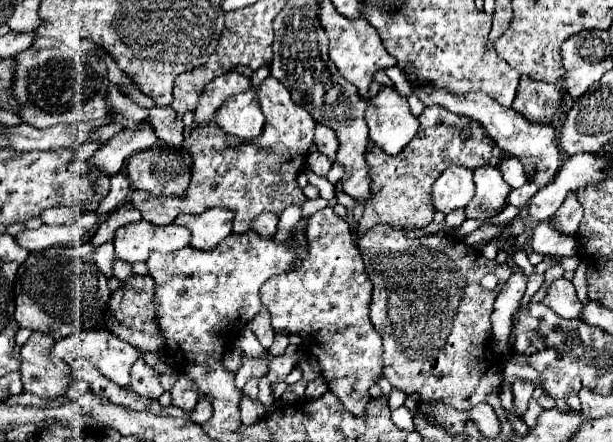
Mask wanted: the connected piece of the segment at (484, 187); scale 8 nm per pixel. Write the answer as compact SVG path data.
M490 165L474 169L474 185L476 185L476 193L464 209L466 217L488 219L498 215L510 193L510 187L508 183L504 183L500 171Z

